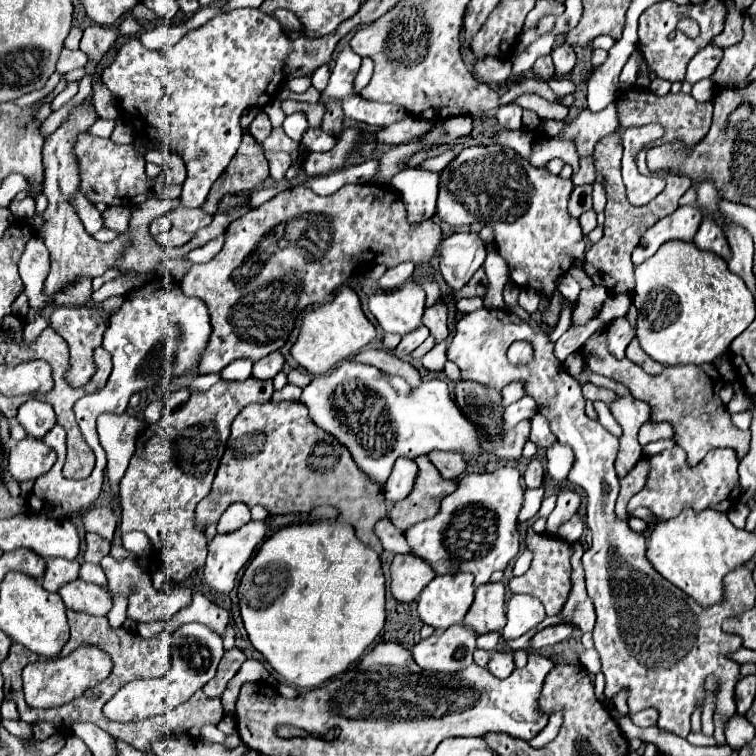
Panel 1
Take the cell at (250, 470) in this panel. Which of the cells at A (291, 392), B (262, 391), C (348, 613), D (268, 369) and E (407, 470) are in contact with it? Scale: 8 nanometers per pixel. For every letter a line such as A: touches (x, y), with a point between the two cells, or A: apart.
A: touches (285, 400)
B: touches (220, 459)
C: touches (358, 536)
D: apart
E: touches (384, 493)

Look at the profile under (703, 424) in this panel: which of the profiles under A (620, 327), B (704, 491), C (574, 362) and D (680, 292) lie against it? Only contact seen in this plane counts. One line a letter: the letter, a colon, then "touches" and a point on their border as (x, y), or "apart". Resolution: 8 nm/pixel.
A: touches (608, 348)
B: touches (706, 454)
C: touches (582, 358)
D: touches (699, 365)

